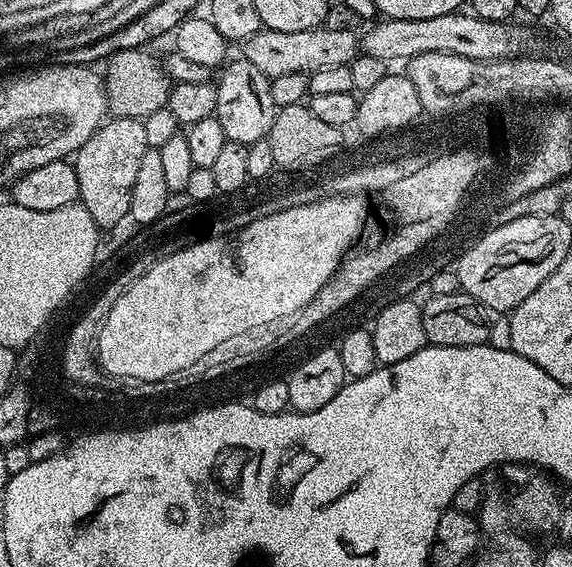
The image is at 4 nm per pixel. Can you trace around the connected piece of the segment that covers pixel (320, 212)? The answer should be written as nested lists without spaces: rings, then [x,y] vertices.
[[[342,195],[337,198],[320,199],[310,204],[302,204],[301,207],[286,208],[282,212],[274,212],[270,216],[262,216],[260,220],[254,220],[246,224],[235,234],[227,236],[217,236],[214,238],[202,238],[190,243],[188,247],[182,248],[173,254],[165,253],[163,259],[156,260],[144,275],[134,282],[132,294],[127,294],[123,300],[116,305],[116,311],[112,312],[108,318],[108,327],[104,330],[104,342],[100,358],[105,358],[106,365],[110,373],[116,374],[136,374],[137,376],[159,376],[166,373],[166,368],[178,372],[182,368],[190,368],[195,361],[202,360],[203,357],[211,355],[215,342],[220,342],[222,336],[236,334],[237,328],[252,326],[253,320],[258,320],[264,324],[267,318],[276,318],[276,314],[292,316],[297,313],[298,308],[305,303],[312,301],[318,295],[318,290],[332,276],[344,257],[361,241],[365,233],[366,225],[364,221],[368,218],[368,206],[365,199],[360,196]]]

